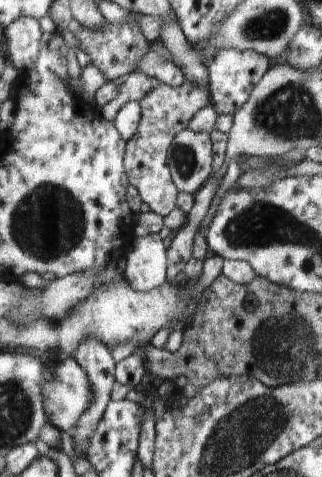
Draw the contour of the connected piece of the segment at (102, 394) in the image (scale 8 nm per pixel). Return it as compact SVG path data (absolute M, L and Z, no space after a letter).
M93 337L82 340L72 356L78 362L78 365L86 372L92 390L90 403L88 404L86 411L80 416L74 431L71 432L74 441L74 449L70 452L70 457L72 457L72 461L74 461L77 457L85 457L83 449L89 442L89 437L96 429L98 422L102 419L105 407L110 401L110 392L112 391L112 387L114 387L115 381L116 362L112 357L111 349Z

